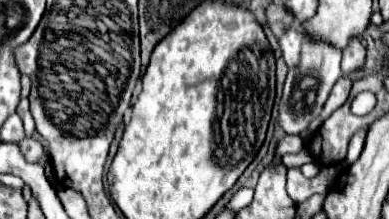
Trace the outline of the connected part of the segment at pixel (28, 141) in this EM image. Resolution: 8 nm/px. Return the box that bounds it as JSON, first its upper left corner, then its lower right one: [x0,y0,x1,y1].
[19,138,44,163]

